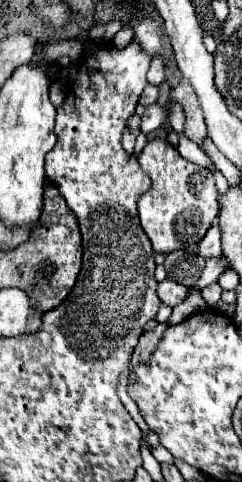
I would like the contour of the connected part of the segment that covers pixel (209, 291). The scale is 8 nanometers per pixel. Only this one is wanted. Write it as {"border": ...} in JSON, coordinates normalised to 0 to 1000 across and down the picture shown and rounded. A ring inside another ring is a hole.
{"border":[[[872,587],[872,591],[855,591],[831,608],[839,608],[839,620],[864,629],[864,633],[888,633],[897,624],[905,624],[905,616],[913,616],[913,591],[905,587]]]}

